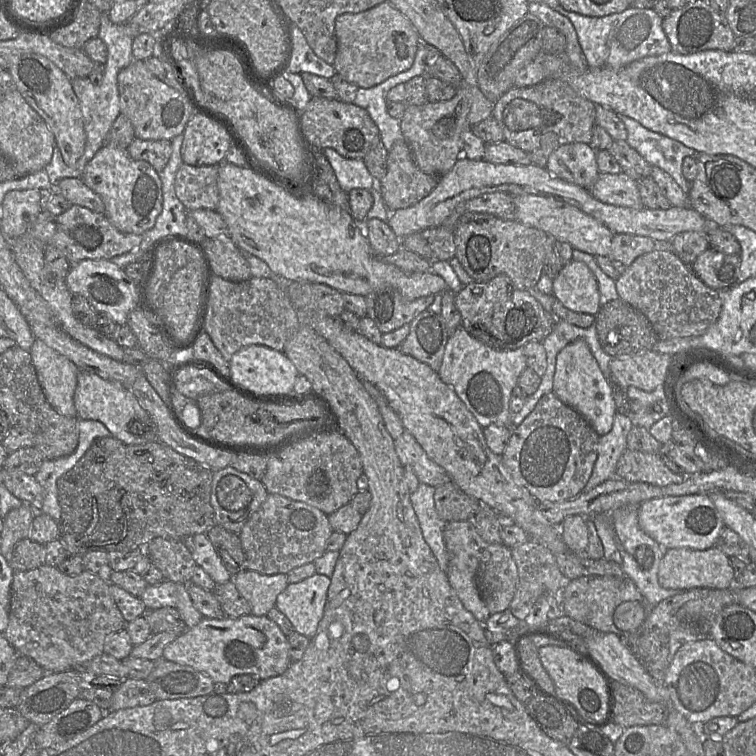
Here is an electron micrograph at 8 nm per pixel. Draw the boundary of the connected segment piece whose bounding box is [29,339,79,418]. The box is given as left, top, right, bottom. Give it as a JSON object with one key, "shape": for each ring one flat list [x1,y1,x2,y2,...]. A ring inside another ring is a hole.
{"shape":[[35,339,29,353,49,404,61,415,77,418,73,396,78,367,40,339]]}

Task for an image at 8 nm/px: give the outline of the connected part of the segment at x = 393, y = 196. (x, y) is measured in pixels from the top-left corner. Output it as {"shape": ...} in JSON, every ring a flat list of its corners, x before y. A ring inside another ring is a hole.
{"shape":[[397,140,388,152,386,175,379,180,384,204,389,211,413,206,432,191,438,179,417,167,406,140]]}

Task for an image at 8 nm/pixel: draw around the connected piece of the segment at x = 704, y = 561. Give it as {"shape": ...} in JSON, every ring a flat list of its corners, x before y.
{"shape":[[716,547,706,550,672,548,659,563,658,583,665,589,687,591,694,588,727,589,734,587,734,570,729,557]]}

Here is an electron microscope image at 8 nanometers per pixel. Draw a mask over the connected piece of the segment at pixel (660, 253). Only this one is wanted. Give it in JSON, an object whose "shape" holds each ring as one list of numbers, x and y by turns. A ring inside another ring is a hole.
{"shape":[[654,249,637,257,616,279,619,298,642,312,659,340,699,336,718,319,721,294,705,285,673,251]]}

